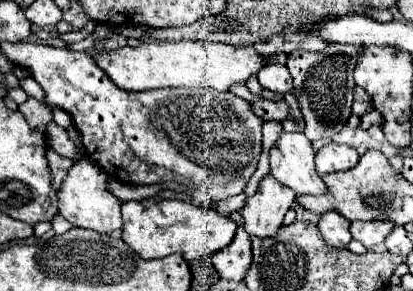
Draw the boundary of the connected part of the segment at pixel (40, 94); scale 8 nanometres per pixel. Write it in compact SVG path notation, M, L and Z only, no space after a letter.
M26 77L22 79L20 82L20 86L28 94L28 96L37 98L51 109L54 107L53 105L47 103L44 91L32 77Z

